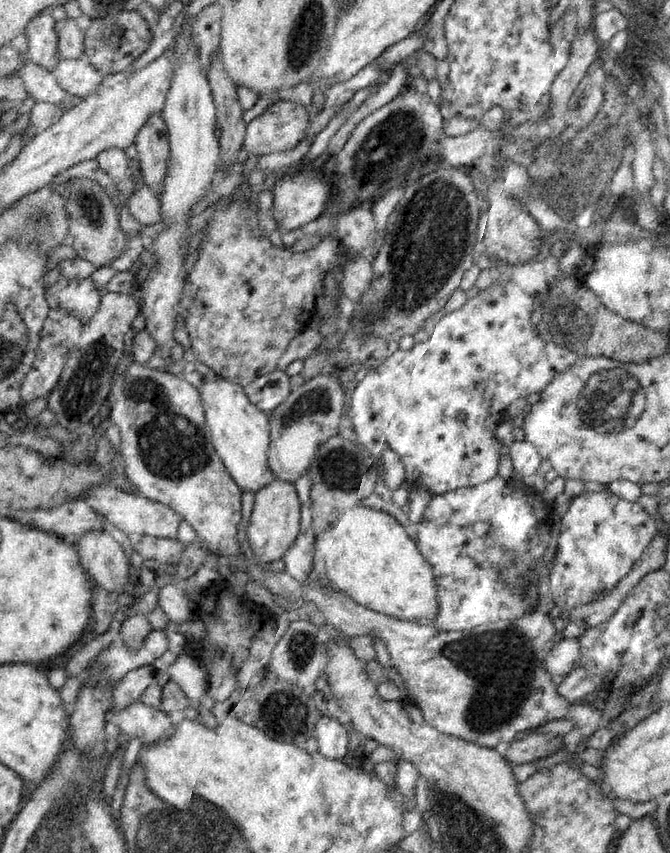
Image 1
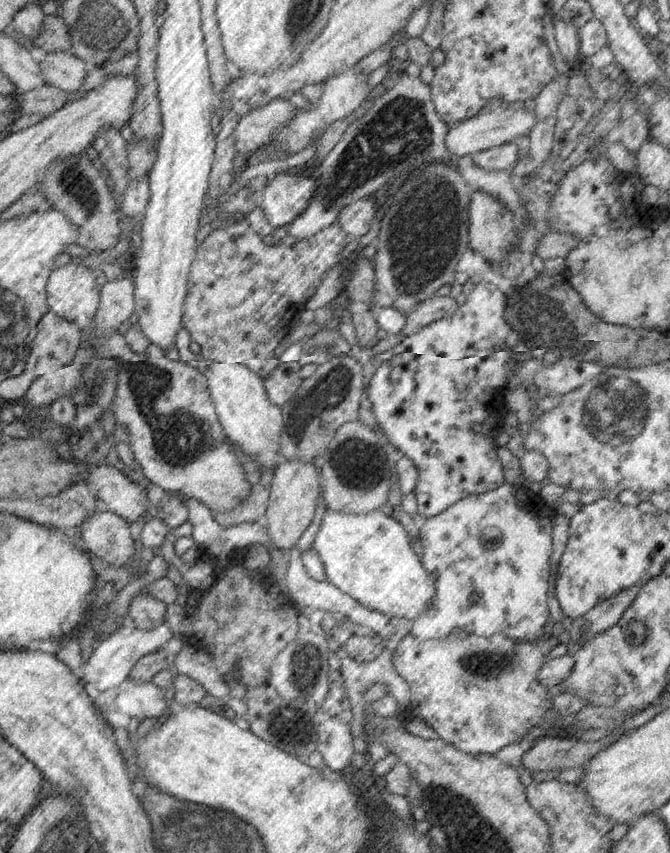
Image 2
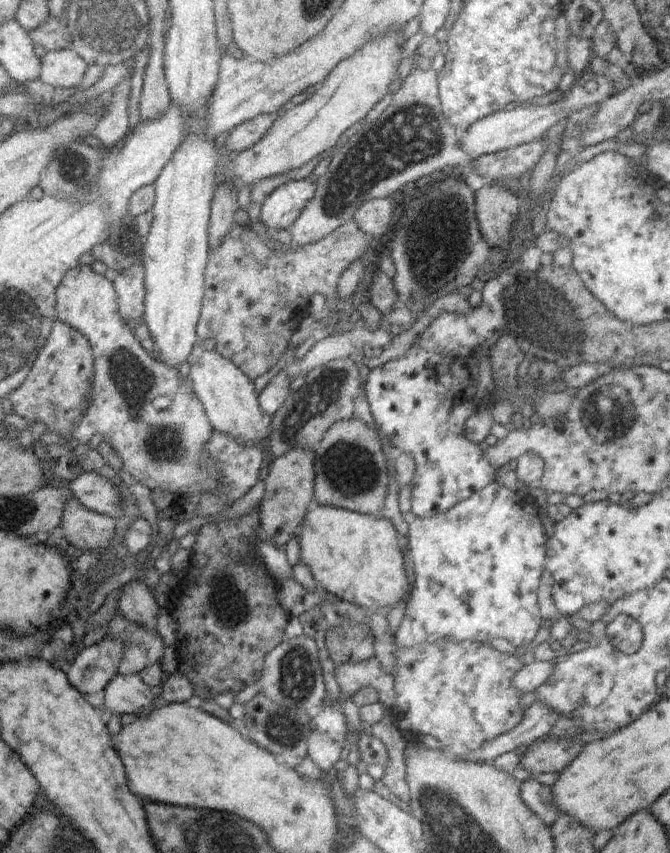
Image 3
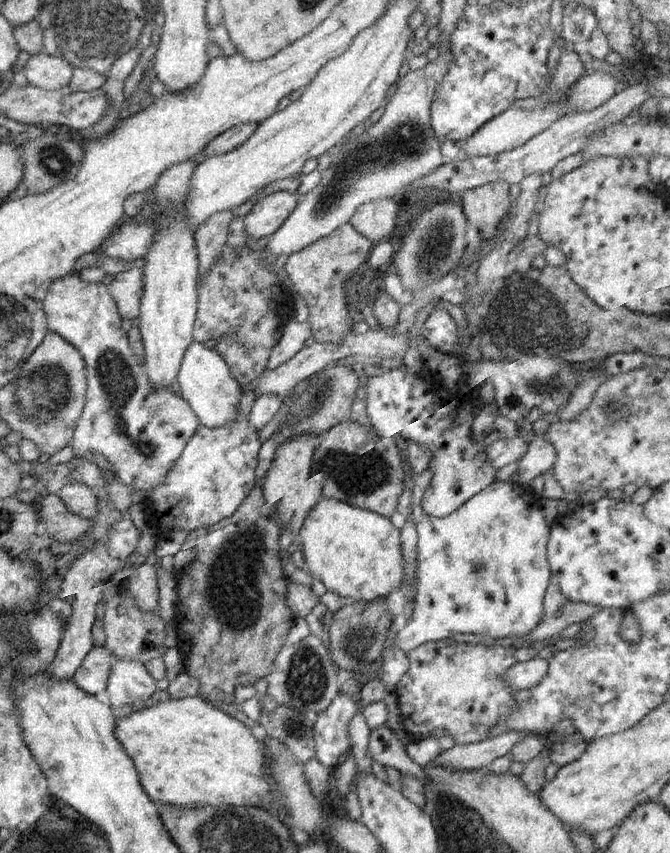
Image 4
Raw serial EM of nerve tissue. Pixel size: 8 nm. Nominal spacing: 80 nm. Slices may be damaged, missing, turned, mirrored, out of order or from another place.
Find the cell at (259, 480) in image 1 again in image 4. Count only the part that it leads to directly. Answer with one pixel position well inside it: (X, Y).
(205, 383)

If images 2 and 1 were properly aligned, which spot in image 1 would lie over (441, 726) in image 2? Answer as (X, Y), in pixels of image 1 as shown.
(437, 718)

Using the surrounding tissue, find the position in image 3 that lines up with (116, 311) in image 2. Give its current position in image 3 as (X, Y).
(125, 310)

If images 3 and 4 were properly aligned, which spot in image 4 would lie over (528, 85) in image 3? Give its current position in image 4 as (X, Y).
(520, 89)

